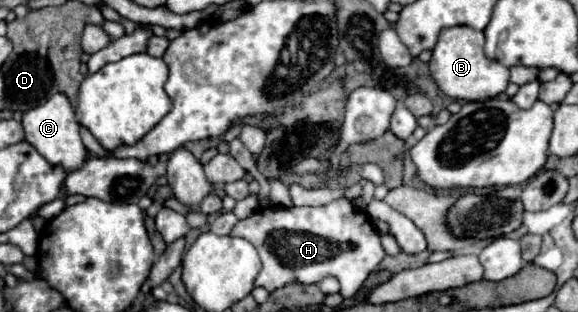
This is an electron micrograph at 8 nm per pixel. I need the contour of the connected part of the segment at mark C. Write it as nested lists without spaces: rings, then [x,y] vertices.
[[[55,93],[49,99],[45,99],[41,105],[25,111],[23,113],[23,131],[25,131],[25,141],[35,145],[35,149],[39,149],[39,153],[53,165],[63,165],[71,173],[85,163],[87,149],[81,143],[79,123],[75,121],[75,113],[73,113],[71,103],[65,93]]]

